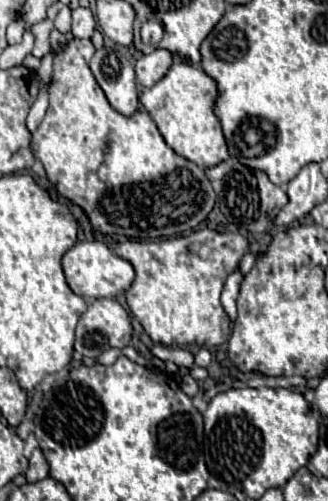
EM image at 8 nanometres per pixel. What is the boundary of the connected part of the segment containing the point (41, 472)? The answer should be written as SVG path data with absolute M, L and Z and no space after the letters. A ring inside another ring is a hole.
M37 448L37 450L33 452L33 456L29 458L29 468L27 468L27 472L25 472L25 478L27 478L27 482L31 484L31 482L39 482L39 480L43 480L43 478L47 478L47 476L49 476L49 464L47 464L43 452Z

